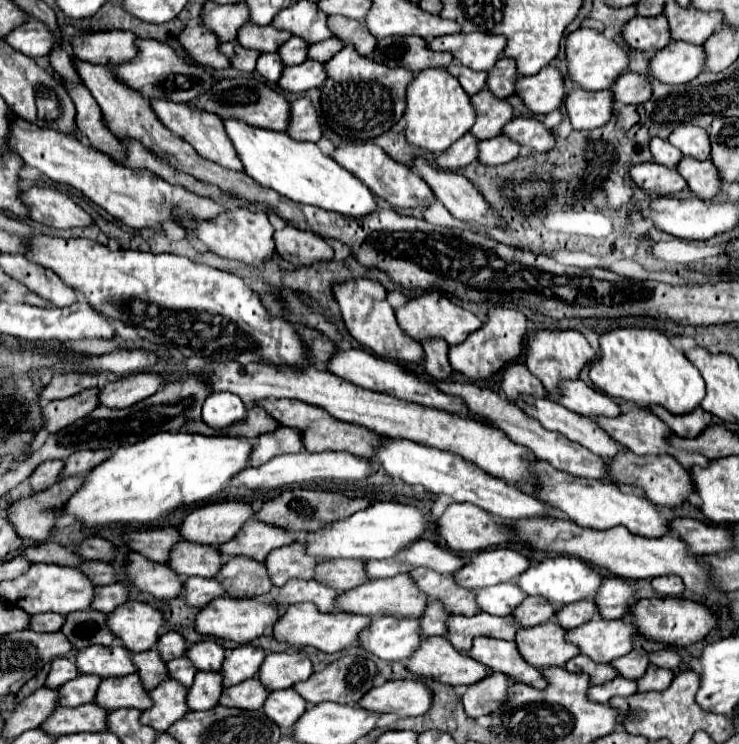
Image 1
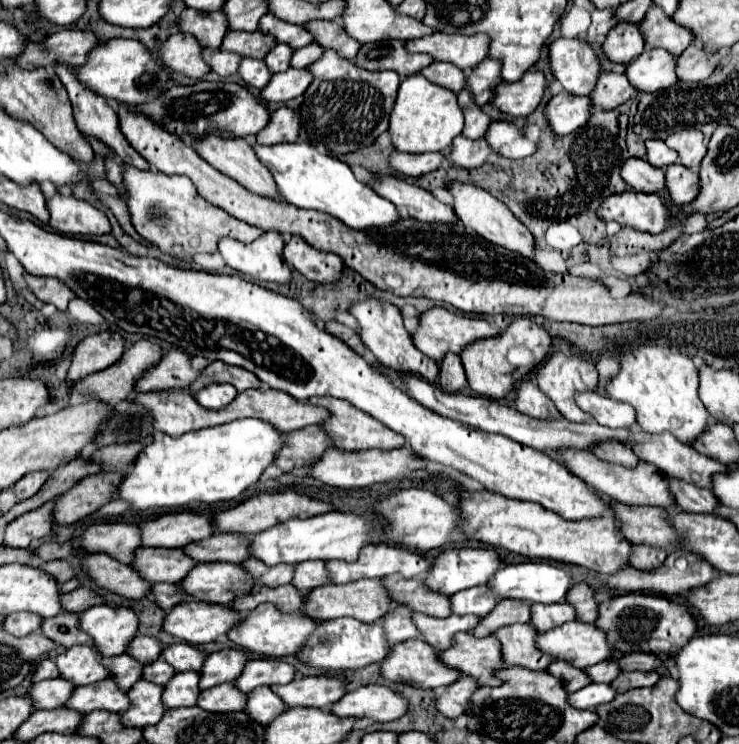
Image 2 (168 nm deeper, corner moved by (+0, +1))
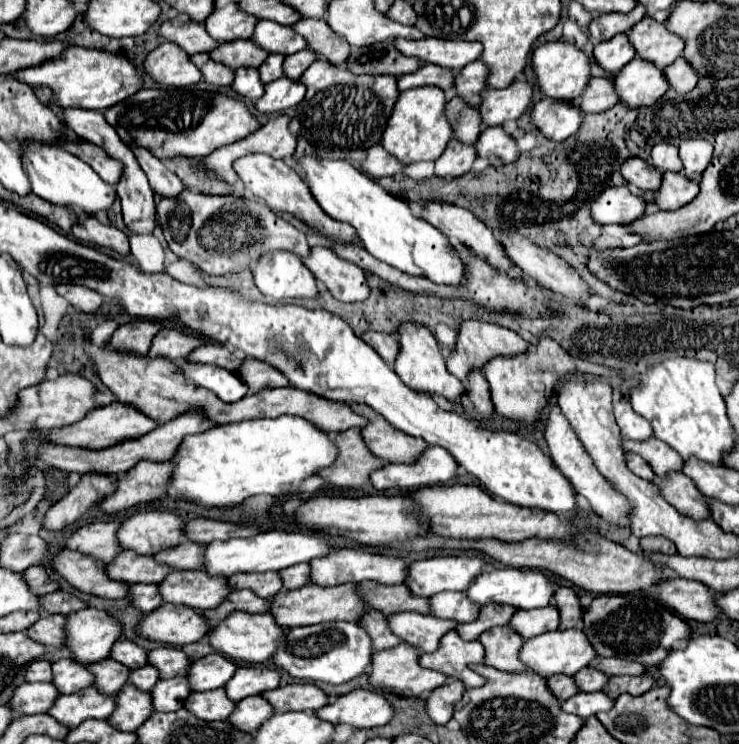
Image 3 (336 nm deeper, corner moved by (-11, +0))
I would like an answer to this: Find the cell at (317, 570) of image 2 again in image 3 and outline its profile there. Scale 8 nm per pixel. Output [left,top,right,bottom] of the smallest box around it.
[279,564,311,590]

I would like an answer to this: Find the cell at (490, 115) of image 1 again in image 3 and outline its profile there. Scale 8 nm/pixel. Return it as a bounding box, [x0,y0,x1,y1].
[447,96,483,144]

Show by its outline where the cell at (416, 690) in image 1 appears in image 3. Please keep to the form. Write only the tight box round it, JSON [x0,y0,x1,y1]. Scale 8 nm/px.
[315,690,393,728]

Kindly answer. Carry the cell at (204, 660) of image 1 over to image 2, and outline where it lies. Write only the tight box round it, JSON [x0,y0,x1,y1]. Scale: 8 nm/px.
[160,643,204,671]

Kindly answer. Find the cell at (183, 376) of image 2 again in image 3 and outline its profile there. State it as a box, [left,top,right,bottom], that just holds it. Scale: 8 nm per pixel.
[183,344,241,372]

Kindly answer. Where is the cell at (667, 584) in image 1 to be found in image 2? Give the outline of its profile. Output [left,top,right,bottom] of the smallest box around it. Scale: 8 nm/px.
[632,545,664,569]

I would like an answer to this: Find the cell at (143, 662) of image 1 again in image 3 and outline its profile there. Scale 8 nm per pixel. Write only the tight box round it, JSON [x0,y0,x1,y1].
[91,658,131,694]

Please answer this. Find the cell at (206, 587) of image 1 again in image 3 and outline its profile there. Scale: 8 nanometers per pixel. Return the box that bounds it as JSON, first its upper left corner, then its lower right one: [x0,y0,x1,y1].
[129,584,163,614]

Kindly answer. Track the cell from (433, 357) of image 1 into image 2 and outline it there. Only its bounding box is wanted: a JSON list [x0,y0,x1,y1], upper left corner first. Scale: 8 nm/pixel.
[438,353,468,393]

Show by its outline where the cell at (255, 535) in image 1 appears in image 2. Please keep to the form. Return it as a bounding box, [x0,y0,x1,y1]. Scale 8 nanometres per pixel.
[182,533,250,563]

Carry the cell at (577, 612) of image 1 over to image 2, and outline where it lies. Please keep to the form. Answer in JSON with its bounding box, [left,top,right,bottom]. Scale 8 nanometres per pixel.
[528,603,574,633]

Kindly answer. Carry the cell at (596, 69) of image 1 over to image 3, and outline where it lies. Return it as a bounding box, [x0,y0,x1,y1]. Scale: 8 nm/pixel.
[533,42,591,100]

